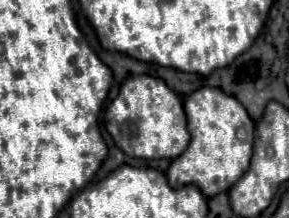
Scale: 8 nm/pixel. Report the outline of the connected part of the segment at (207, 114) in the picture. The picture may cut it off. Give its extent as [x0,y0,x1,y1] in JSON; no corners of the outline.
[168,88,254,198]

